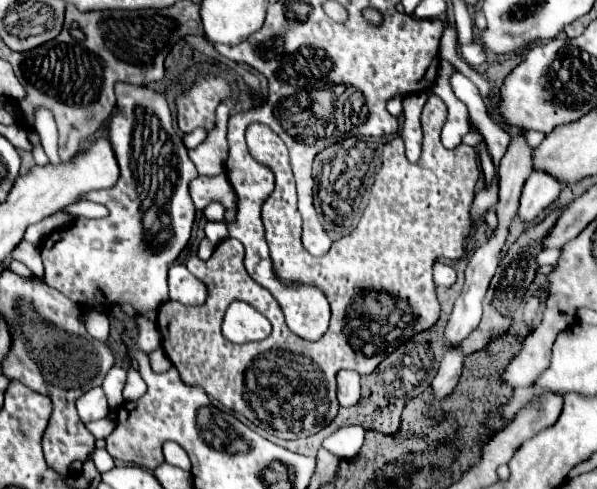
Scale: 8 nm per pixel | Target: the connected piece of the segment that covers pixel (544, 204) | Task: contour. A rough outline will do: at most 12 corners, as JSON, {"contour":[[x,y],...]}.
{"contour":[[533,171],[523,185],[519,219],[531,223],[561,193],[551,175]]}

